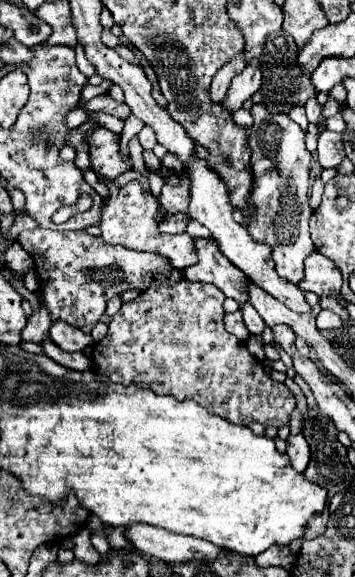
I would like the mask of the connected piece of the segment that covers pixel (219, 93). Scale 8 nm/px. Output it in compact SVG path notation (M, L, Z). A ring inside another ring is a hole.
M239 52L235 58L231 58L231 60L229 60L229 62L215 74L215 78L213 78L213 82L211 82L211 88L209 88L211 100L217 100L217 102L225 100L231 80L233 80L239 72L243 72L245 66L247 66L245 52Z

